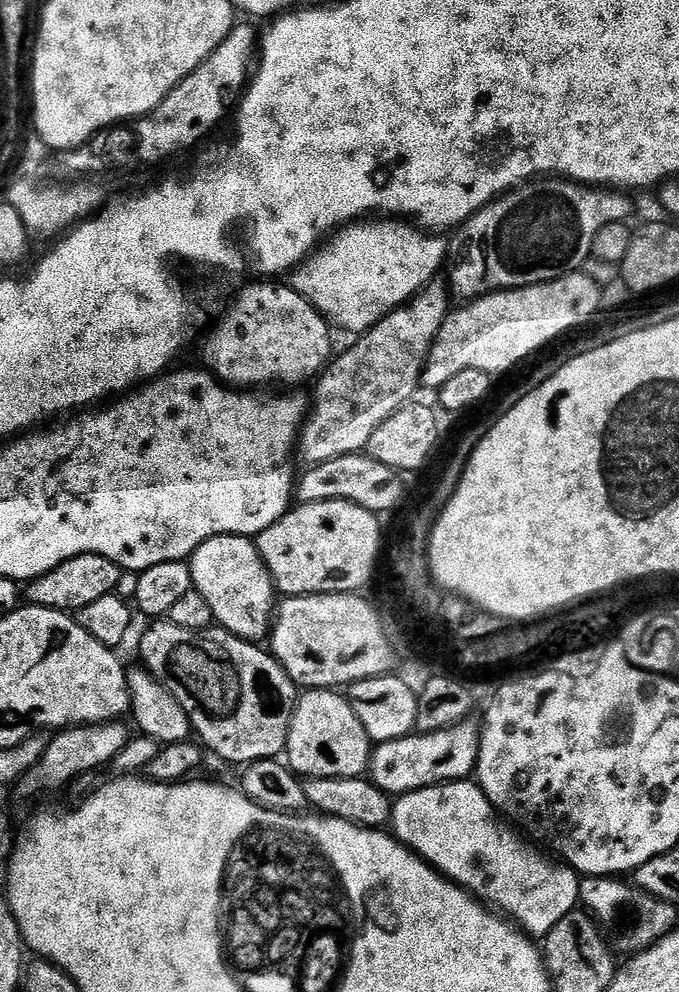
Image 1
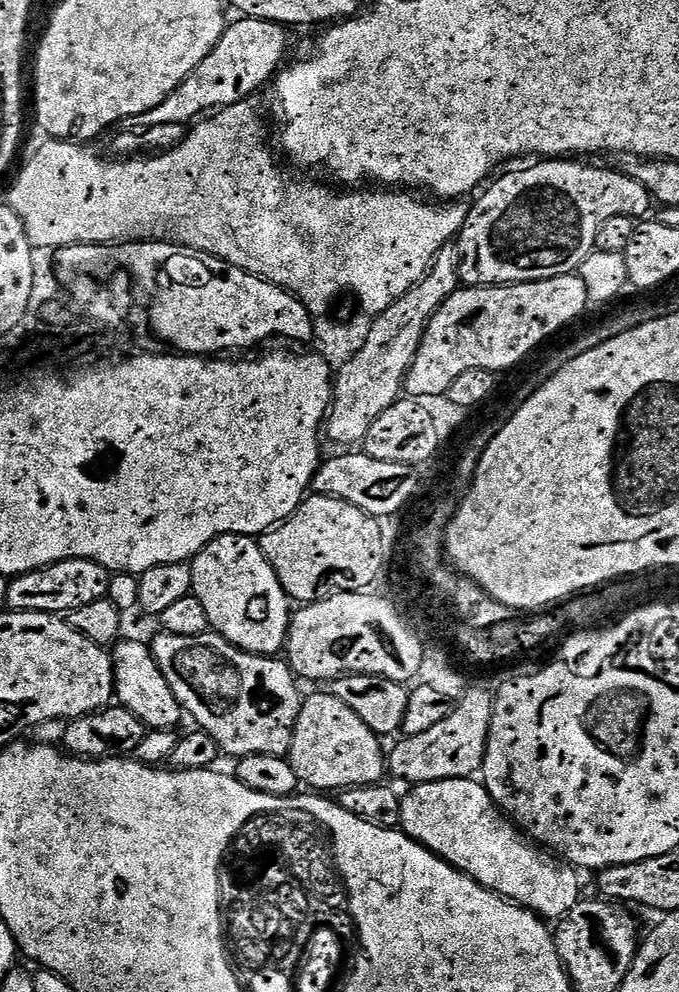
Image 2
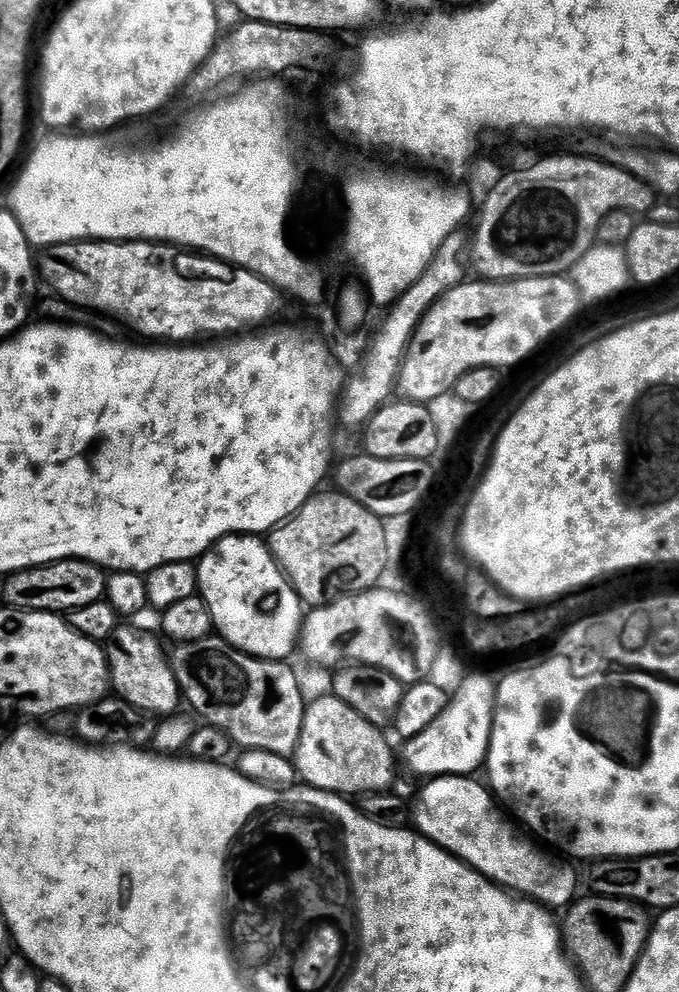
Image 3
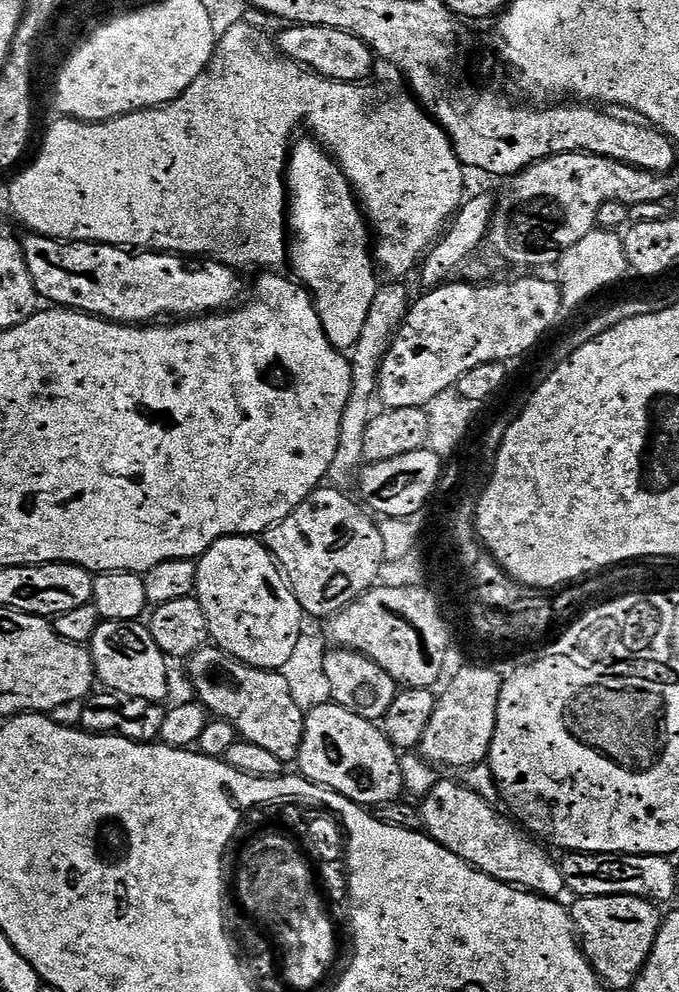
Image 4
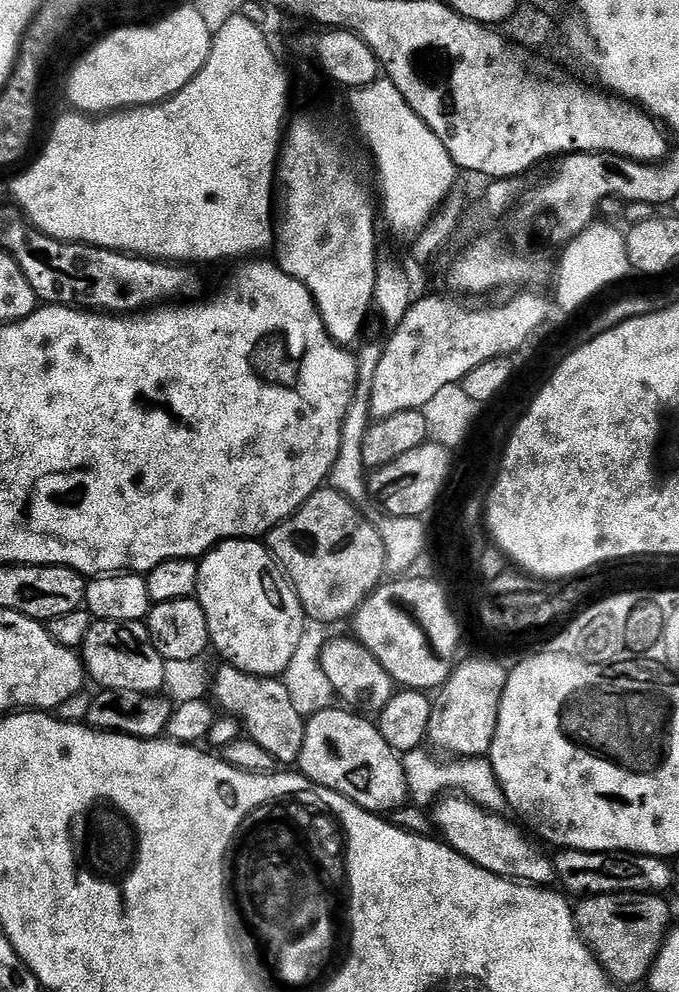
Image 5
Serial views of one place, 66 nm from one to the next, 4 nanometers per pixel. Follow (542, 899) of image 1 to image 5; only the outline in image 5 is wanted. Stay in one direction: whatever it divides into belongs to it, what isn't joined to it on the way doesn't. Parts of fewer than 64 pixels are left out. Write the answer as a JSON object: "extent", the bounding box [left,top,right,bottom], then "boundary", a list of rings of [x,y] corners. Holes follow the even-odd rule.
{"extent":[434,794,556,886],"boundary":[[[459,794],[445,795],[435,808],[434,824],[438,832],[441,832],[439,835],[443,843],[449,844],[455,852],[465,856],[479,868],[490,870],[495,876],[505,876],[508,880],[537,886],[548,886],[556,880],[553,857],[547,856],[542,849],[535,848],[510,821],[503,820],[503,815],[487,812],[467,796]]]}

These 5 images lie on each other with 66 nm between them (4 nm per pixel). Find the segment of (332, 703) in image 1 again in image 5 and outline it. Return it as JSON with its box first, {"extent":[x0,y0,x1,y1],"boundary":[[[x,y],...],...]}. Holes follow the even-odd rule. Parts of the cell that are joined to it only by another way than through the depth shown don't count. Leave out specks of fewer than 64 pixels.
{"extent":[299,706,410,814],"boundary":[[[333,706],[307,717],[299,771],[329,792],[340,792],[365,812],[387,814],[405,807],[410,797],[403,759],[388,745],[386,738],[382,738],[373,721],[371,724],[363,720],[368,719],[363,715],[339,707]]]}

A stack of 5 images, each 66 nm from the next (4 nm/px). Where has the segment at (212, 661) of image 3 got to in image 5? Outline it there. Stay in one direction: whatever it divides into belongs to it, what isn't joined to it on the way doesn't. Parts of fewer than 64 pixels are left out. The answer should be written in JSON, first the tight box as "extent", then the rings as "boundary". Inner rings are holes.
{"extent":[214,666,306,766],"boundary":[[[222,666],[214,676],[214,696],[215,694],[215,703],[220,708],[224,707],[225,713],[235,716],[240,721],[247,739],[262,746],[262,750],[270,753],[281,765],[292,766],[299,761],[306,718],[294,710],[283,679],[251,676],[242,670]]]}

